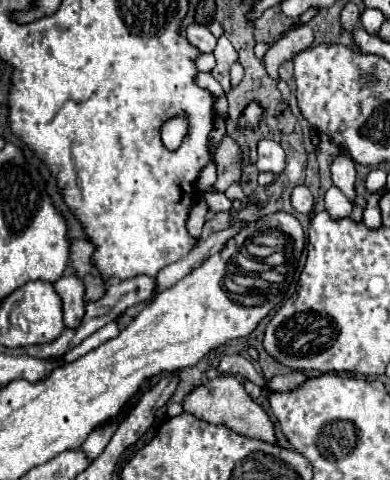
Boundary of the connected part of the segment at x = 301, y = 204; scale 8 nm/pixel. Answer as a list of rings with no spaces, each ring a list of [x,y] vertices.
[[[299,185],[293,189],[293,195],[291,195],[291,203],[293,203],[293,209],[299,211],[299,213],[309,213],[313,209],[313,195],[311,191],[305,187],[305,185]]]

